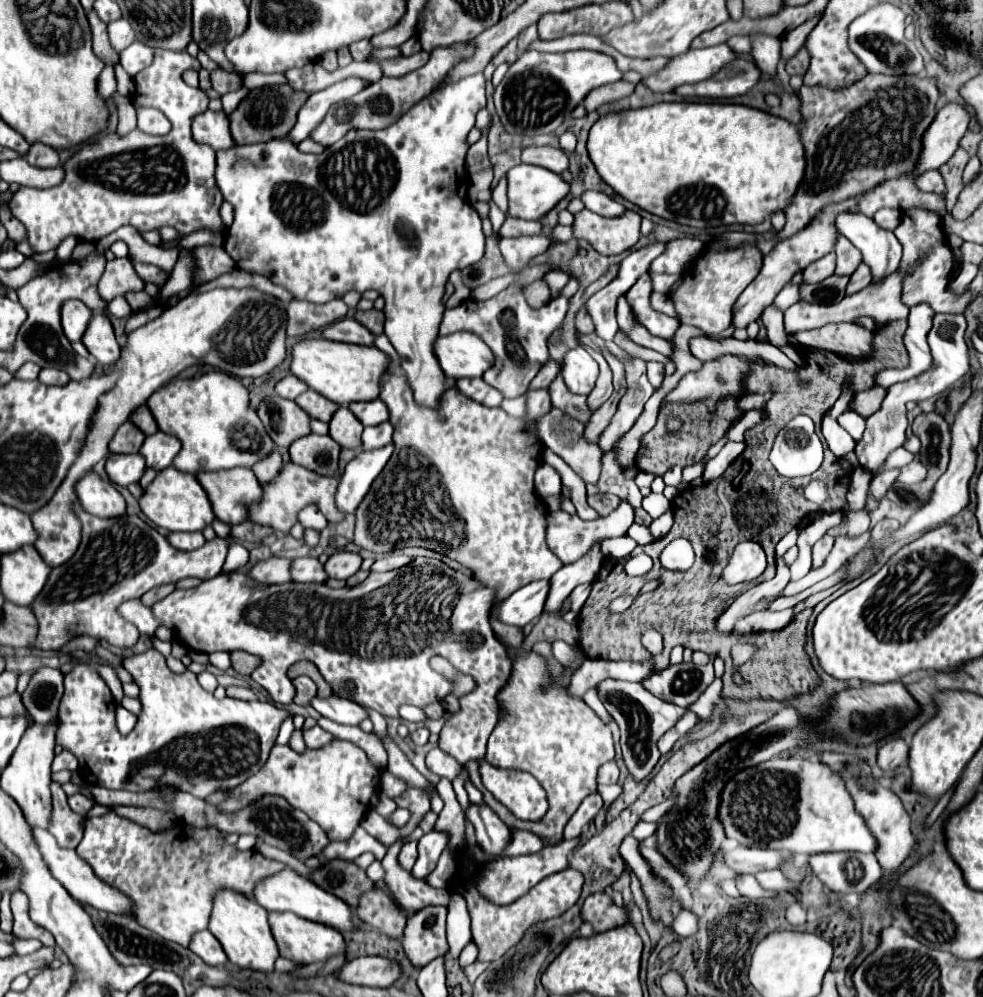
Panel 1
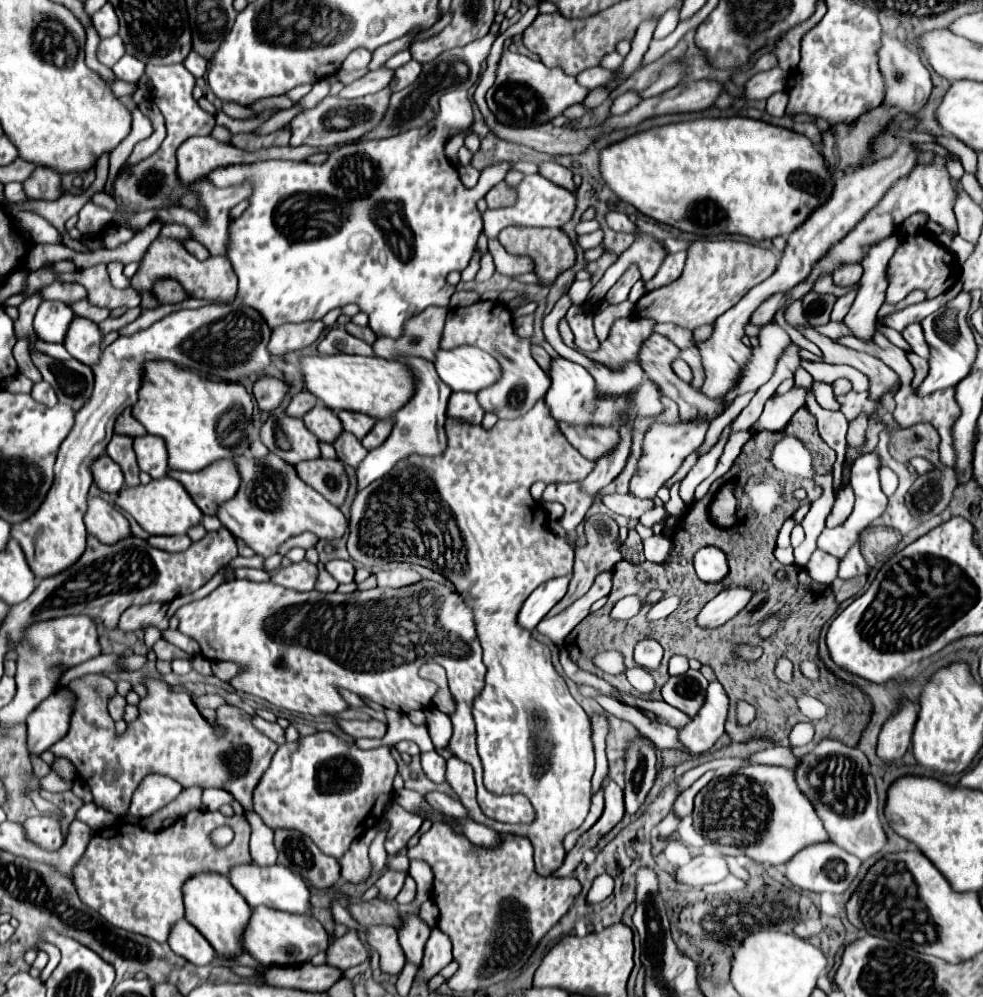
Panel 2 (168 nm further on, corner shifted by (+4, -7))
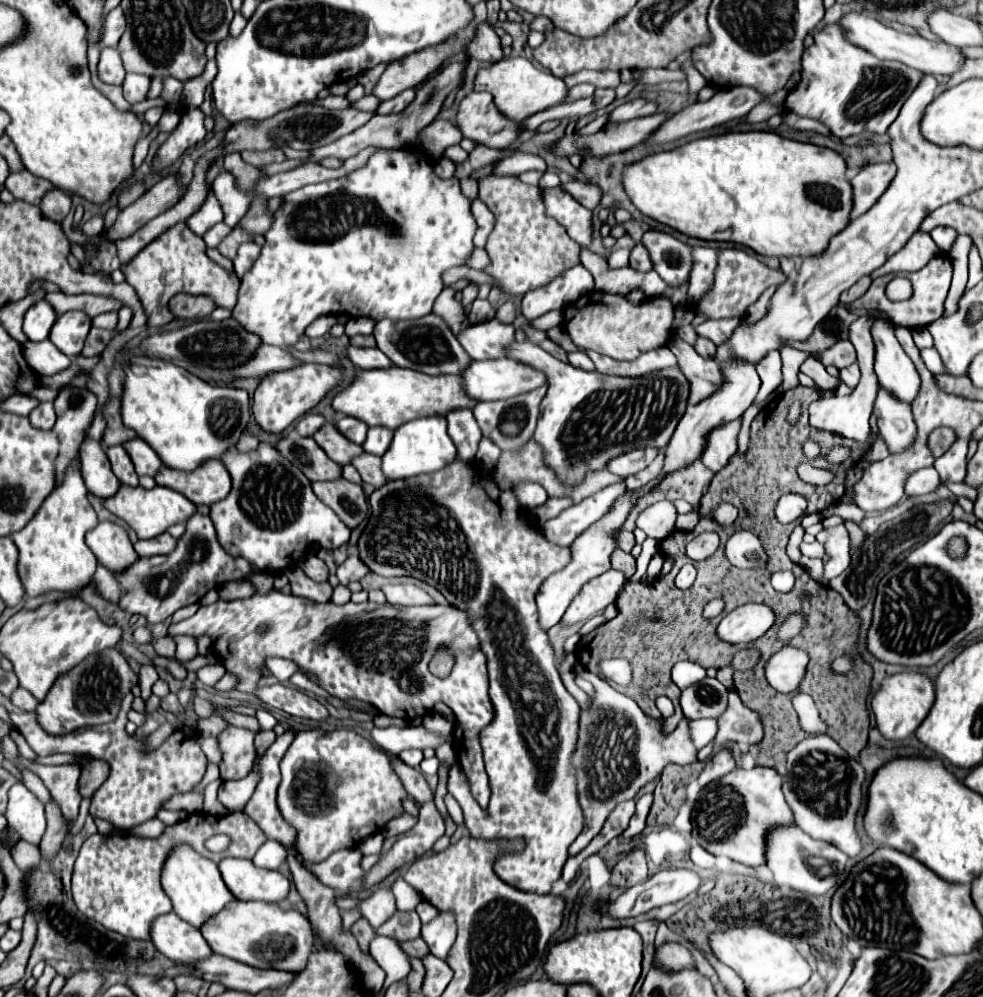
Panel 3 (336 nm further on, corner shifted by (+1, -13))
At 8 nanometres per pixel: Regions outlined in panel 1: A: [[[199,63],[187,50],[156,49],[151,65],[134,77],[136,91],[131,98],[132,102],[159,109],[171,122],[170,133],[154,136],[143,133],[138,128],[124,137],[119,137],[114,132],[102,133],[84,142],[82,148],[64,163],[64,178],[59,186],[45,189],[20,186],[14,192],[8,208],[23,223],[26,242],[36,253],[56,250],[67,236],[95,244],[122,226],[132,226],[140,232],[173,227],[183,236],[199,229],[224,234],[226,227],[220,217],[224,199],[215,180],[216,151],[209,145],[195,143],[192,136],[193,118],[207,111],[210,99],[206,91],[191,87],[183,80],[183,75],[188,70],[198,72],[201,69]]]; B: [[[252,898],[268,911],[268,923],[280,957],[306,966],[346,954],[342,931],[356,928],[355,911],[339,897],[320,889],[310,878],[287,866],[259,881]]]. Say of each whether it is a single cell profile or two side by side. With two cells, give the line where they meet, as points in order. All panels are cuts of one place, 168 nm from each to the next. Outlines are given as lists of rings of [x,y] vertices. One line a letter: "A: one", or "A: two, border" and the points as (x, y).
A: one
B: two, border (268, 912), (294, 912), (303, 918), (328, 924), (341, 932)

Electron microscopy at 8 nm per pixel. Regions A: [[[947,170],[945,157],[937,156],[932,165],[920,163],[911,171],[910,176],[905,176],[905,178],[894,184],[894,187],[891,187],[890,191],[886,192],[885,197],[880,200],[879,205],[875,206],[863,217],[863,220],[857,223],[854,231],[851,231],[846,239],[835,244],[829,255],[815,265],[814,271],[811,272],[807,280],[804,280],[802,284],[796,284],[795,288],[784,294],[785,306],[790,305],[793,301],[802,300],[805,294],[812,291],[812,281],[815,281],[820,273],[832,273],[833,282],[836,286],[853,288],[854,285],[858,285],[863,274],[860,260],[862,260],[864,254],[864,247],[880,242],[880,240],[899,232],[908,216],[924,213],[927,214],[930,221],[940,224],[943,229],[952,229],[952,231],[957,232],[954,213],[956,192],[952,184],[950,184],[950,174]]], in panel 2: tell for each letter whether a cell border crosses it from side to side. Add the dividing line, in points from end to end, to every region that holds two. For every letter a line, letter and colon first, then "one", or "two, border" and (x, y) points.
A: two, border (859, 263), (840, 263), (833, 273)

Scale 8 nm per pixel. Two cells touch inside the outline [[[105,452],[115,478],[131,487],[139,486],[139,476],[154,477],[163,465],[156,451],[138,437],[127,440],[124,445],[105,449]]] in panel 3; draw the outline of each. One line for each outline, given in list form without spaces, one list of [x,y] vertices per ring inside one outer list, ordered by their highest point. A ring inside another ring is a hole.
[[[135,437],[127,440],[123,447],[134,463],[135,471],[139,476],[154,477],[160,466],[163,465],[156,451],[152,450],[142,438]]]
[[[123,445],[112,446],[105,449],[105,452],[107,458],[109,458],[115,478],[118,478],[121,484],[131,487],[139,486],[139,475],[136,473],[134,463],[126,450],[124,450]]]

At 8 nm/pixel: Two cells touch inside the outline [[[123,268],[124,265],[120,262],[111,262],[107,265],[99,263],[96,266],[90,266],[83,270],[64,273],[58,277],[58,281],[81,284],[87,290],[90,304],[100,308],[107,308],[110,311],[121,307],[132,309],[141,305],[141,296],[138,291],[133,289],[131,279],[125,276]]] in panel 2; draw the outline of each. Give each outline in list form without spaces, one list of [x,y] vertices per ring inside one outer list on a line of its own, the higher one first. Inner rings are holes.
[[[111,262],[110,264],[106,265],[111,285],[118,290],[133,289],[133,286],[131,285],[131,279],[125,276],[123,268],[124,265],[120,262]]]
[[[99,263],[96,266],[90,266],[83,270],[74,270],[73,272],[64,273],[58,277],[58,281],[63,283],[81,284],[87,290],[90,304],[94,304],[100,308],[107,308],[110,311],[121,307],[132,309],[141,305],[141,296],[138,291],[135,291],[134,289],[118,290],[115,289],[115,287],[112,287],[106,265],[103,263]]]

